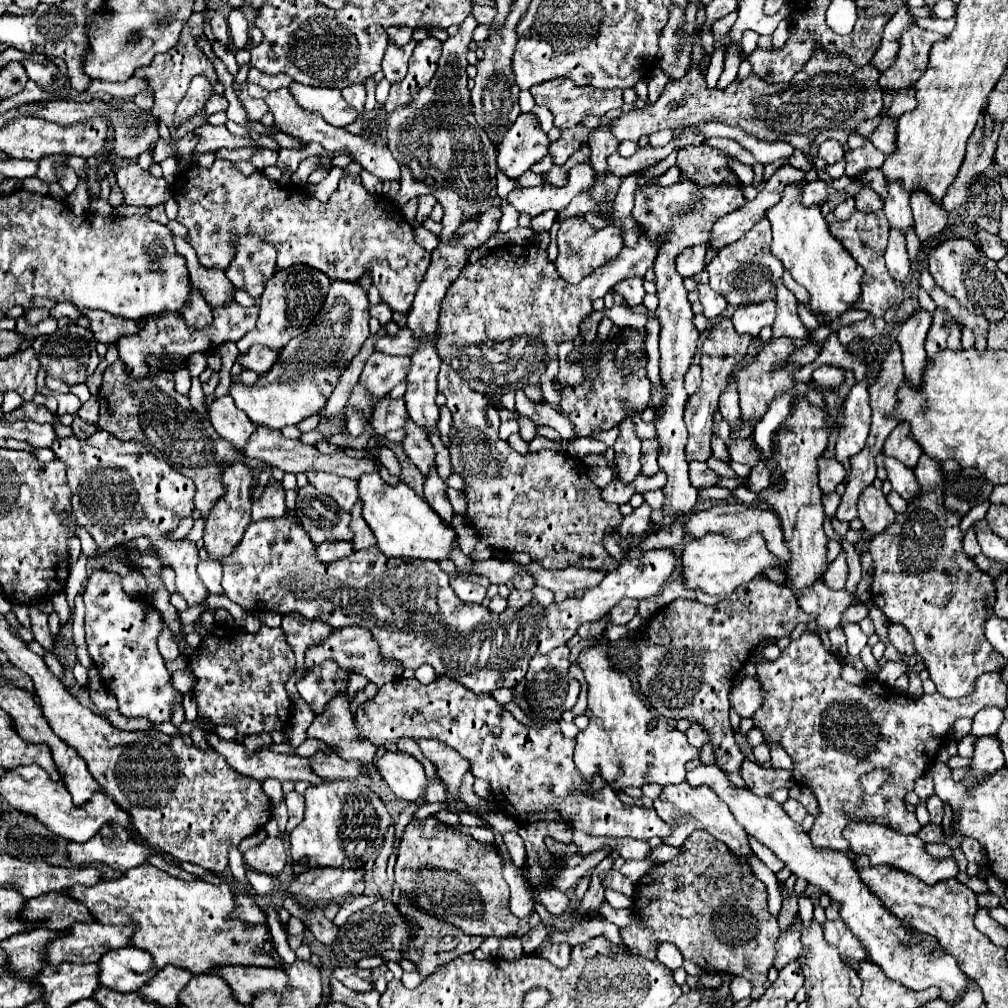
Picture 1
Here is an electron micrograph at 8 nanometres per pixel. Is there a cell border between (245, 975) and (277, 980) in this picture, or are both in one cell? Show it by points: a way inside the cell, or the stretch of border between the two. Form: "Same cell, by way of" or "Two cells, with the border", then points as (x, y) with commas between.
Same cell, by way of (259, 981)

